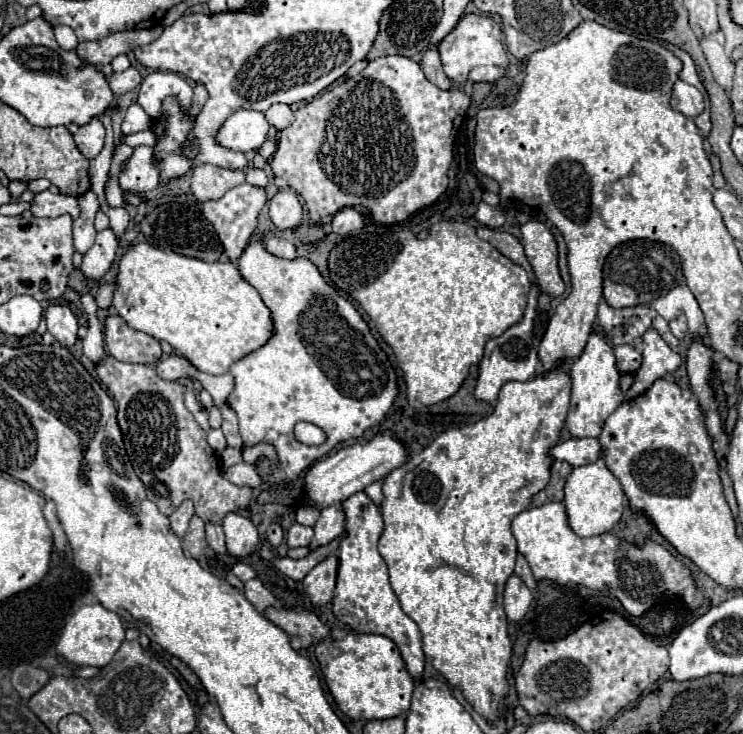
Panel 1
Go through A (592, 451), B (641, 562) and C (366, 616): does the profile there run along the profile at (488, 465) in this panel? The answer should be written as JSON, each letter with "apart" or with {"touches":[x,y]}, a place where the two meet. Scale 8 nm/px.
{"A":{"touches":[549,450]},"B":{"touches":[511,530]},"C":{"touches":[393,589]}}

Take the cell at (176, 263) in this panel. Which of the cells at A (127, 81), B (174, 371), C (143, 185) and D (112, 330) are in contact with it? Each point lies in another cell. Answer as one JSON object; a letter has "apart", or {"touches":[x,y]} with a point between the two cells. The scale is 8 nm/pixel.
{"A":"apart","B":{"touches":[189,361]},"C":"apart","D":{"touches":[138,329]}}

